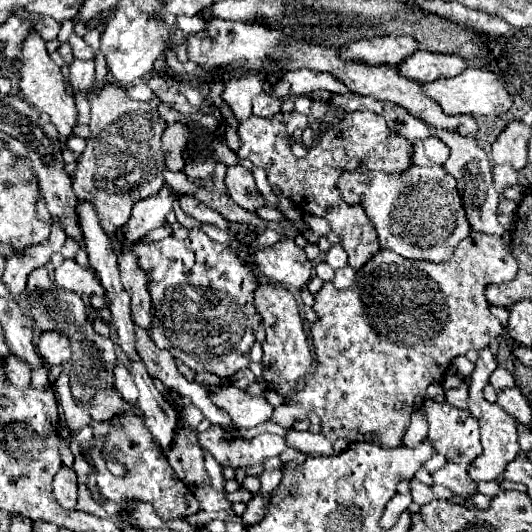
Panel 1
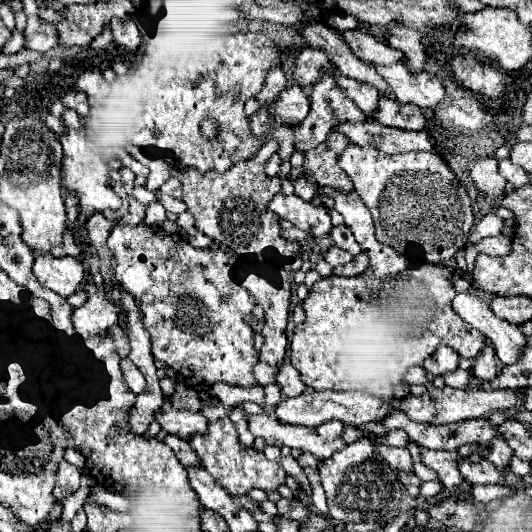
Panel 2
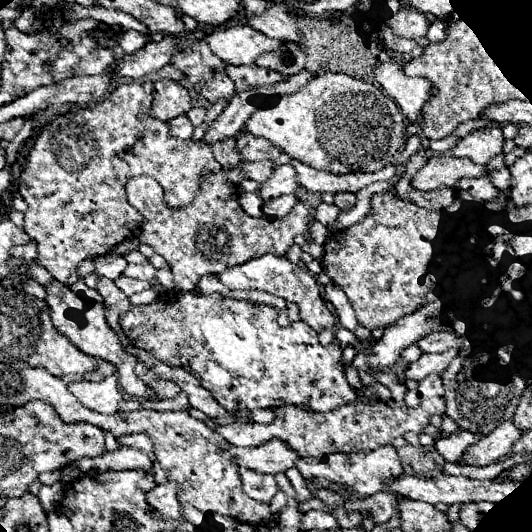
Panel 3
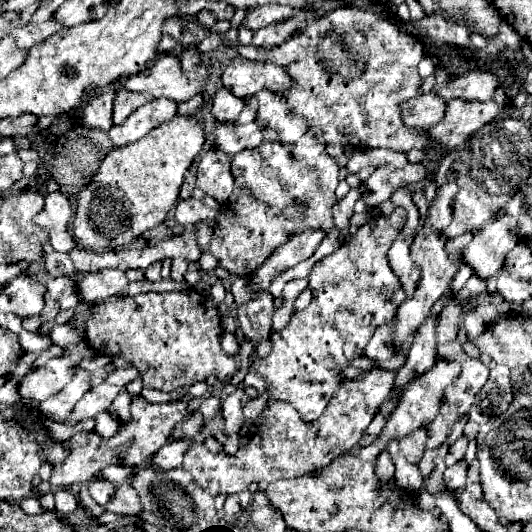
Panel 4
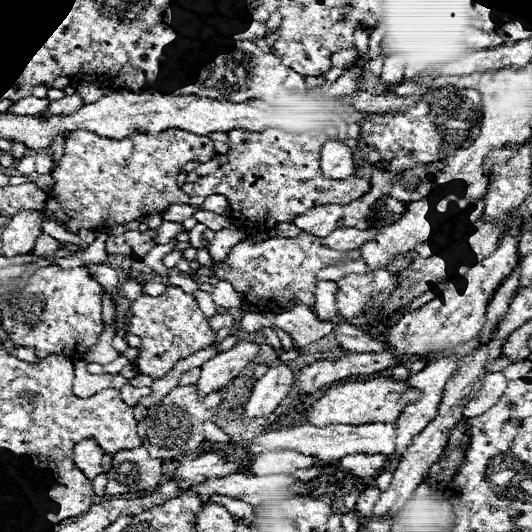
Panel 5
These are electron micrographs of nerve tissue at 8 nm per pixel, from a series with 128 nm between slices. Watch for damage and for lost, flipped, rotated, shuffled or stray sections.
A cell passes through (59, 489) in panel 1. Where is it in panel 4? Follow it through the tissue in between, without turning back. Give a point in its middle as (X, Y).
(456, 452)

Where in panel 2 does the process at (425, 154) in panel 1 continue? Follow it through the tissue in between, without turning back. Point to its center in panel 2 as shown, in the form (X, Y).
(388, 141)

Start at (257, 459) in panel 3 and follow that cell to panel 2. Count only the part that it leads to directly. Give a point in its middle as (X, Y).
(185, 424)

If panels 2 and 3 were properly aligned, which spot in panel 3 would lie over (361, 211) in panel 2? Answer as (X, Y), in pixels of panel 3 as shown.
(307, 164)

